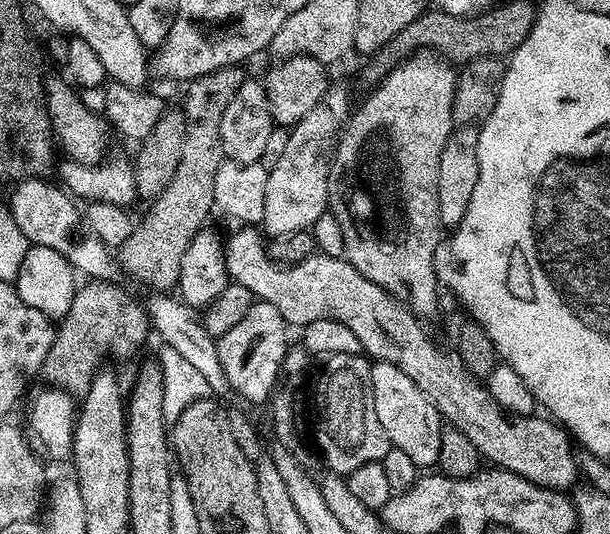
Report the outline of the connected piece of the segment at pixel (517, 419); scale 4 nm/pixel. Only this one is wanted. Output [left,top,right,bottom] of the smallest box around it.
[224,226,579,492]

